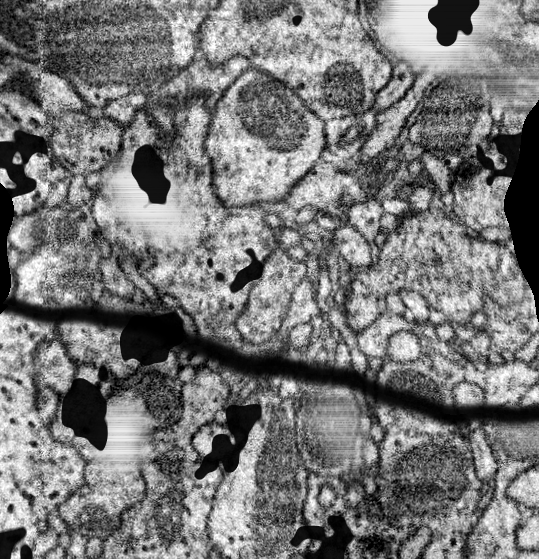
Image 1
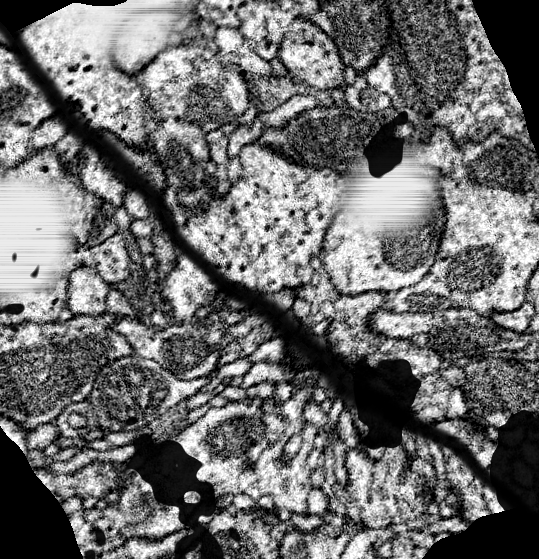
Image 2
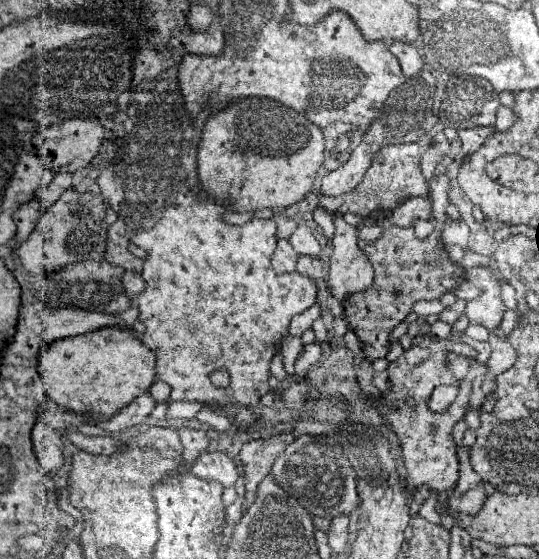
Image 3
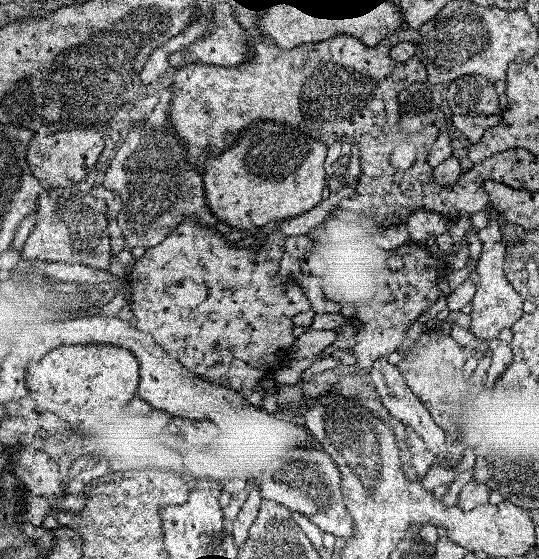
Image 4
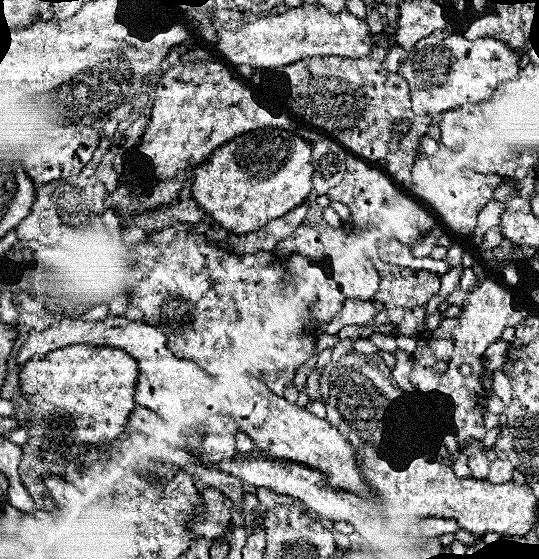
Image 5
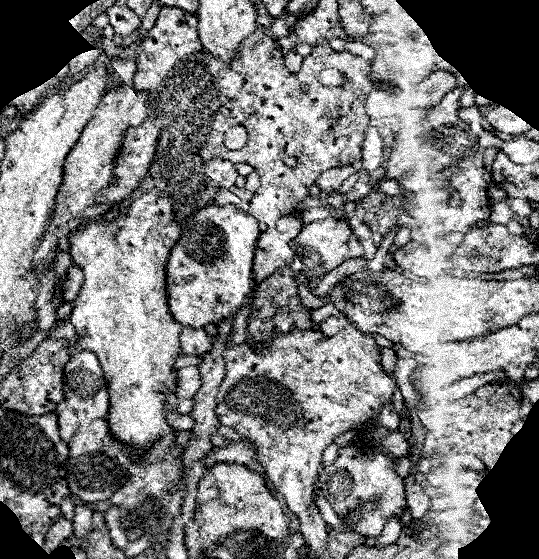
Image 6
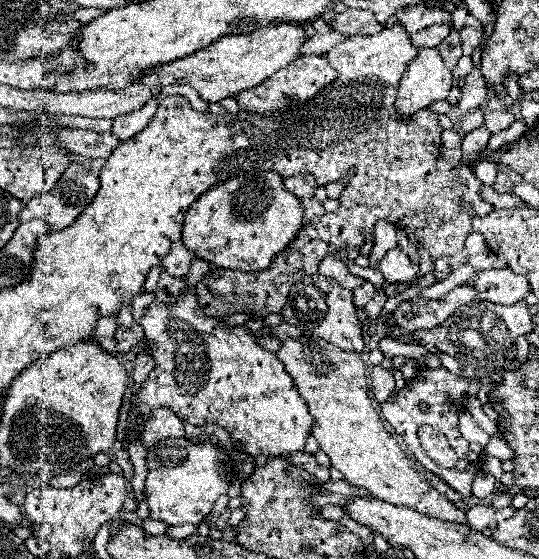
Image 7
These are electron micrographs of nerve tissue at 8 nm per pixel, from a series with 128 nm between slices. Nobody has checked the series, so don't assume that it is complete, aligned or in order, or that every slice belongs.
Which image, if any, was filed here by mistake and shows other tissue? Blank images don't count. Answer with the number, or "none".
none

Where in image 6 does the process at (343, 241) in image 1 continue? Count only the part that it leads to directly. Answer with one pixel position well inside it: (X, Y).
(321, 246)

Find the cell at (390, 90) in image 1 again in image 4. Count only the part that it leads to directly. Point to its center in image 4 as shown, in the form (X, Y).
(402, 52)

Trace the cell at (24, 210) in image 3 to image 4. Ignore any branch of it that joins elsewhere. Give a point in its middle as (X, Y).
(6, 262)

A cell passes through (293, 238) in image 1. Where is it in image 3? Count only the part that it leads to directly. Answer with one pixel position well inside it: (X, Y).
(303, 240)

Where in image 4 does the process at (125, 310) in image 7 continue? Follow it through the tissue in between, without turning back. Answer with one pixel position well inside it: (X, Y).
(73, 230)

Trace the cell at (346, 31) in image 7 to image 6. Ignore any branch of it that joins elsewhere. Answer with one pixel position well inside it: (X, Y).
(124, 21)

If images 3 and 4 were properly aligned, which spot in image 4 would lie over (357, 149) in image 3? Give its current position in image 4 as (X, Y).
(363, 153)

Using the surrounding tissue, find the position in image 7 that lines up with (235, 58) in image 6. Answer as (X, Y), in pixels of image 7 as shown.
(408, 111)

